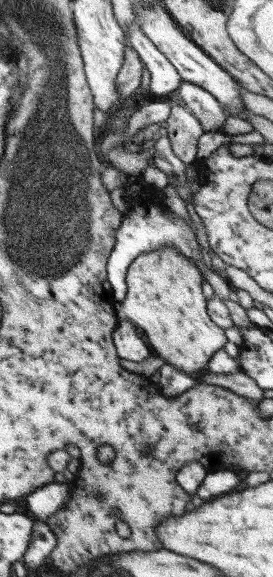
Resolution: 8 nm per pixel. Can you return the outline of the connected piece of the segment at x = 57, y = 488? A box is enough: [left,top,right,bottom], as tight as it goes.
[25,481,71,522]

